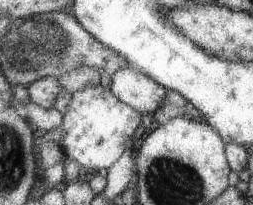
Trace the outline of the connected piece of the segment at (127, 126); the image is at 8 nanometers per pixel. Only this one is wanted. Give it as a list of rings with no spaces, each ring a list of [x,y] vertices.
[[[103,85],[71,94],[61,122],[65,158],[72,159],[93,174],[109,171],[123,156],[127,140],[132,139],[131,136],[141,126],[141,115]]]

